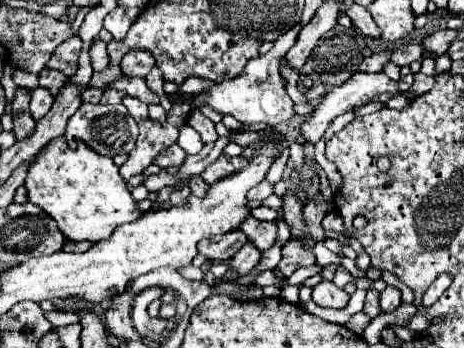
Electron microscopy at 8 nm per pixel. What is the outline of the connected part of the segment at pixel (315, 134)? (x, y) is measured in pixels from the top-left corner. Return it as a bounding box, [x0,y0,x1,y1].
[301,73,397,143]

